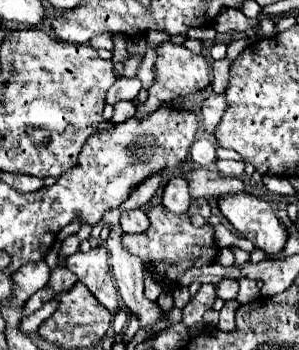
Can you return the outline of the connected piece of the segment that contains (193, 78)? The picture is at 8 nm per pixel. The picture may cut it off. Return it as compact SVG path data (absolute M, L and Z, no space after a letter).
M172 42L162 44L158 48L156 70L158 70L158 76L156 76L156 82L148 90L148 94L150 94L148 100L144 104L140 104L138 110L136 110L134 118L138 118L138 120L142 120L148 114L152 114L154 110L158 110L162 102L174 102L178 96L194 94L194 92L200 92L200 90L210 86L210 64L208 64L208 58L202 56L202 54L198 56L198 54L190 52L186 46L176 46Z

